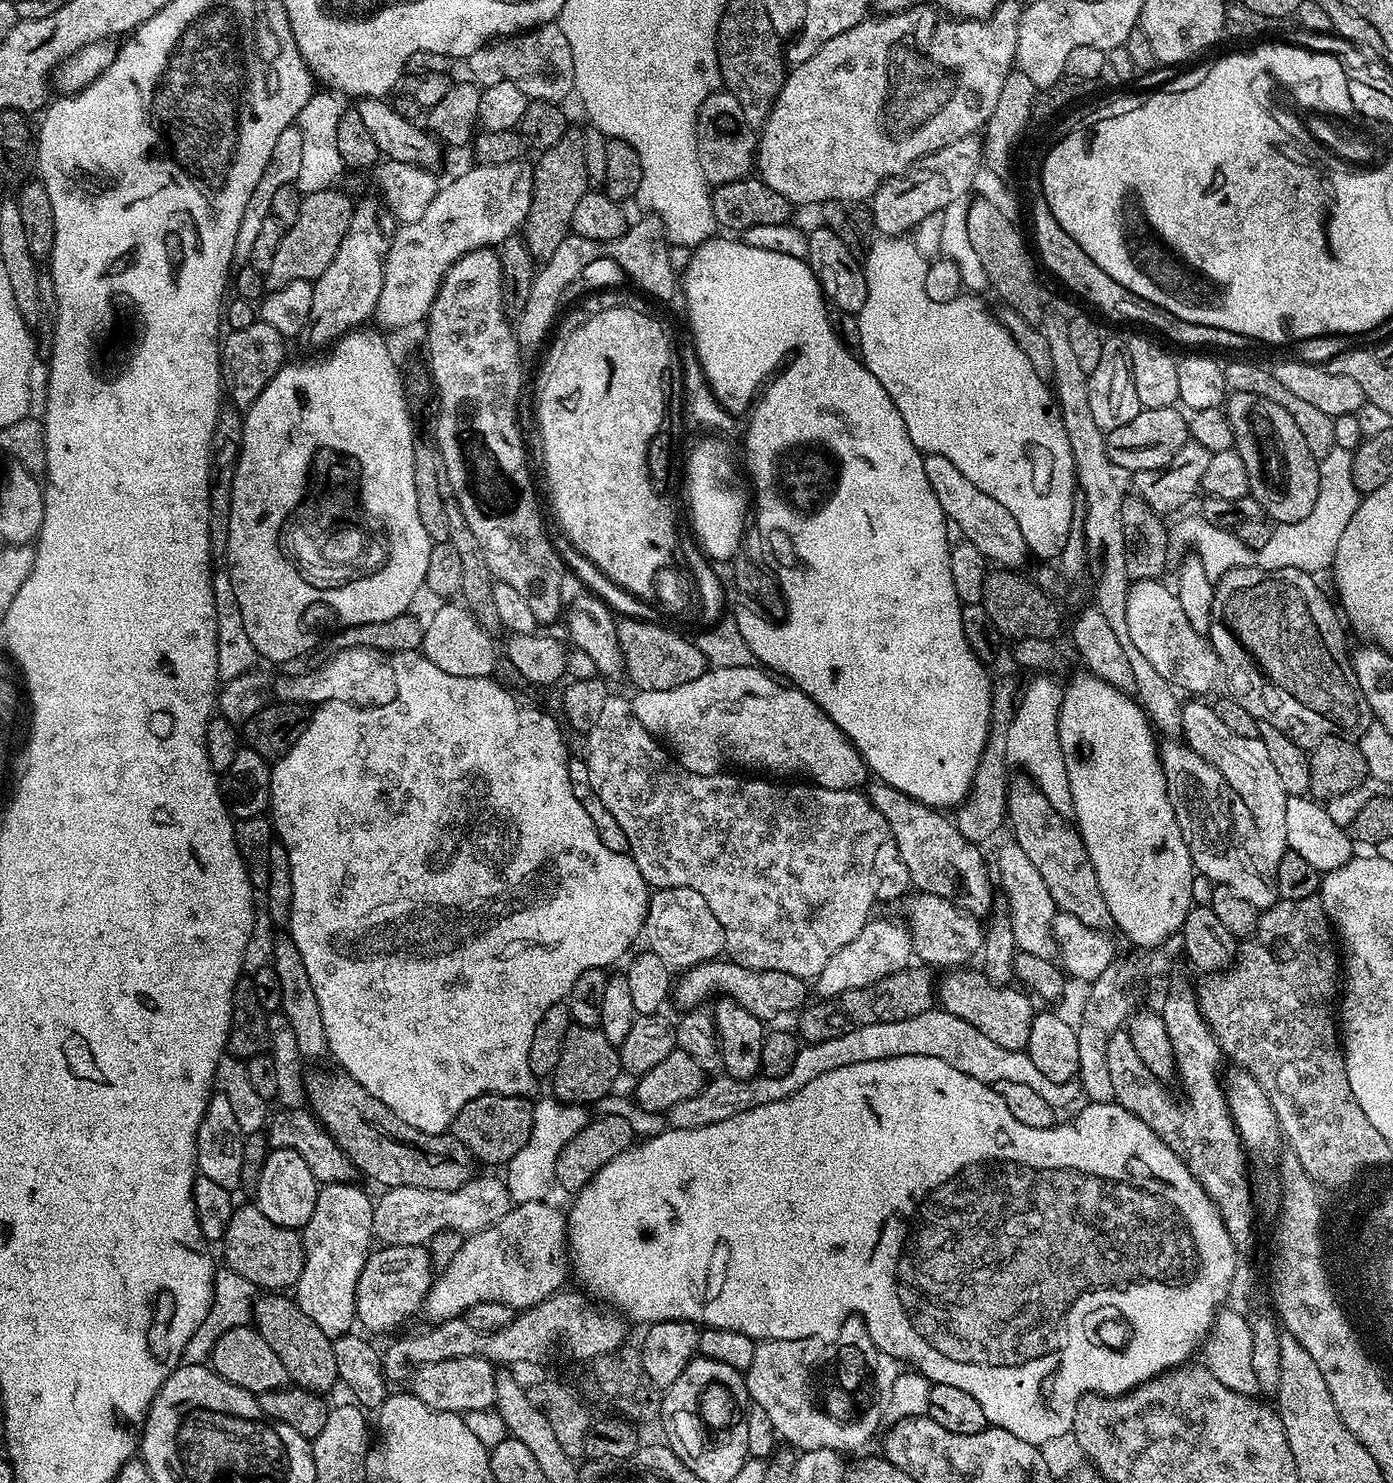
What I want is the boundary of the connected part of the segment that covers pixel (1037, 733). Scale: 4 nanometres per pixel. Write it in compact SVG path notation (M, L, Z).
M1036 676L1019 693L1016 701L1016 713L1008 727L1006 736L1006 754L1009 765L1025 768L1027 777L1059 813L1071 815L1073 794L1070 793L1069 774L1066 773L1066 760L1062 753L1062 744L1058 739L1058 714L1061 708L1063 687L1057 685L1048 676Z

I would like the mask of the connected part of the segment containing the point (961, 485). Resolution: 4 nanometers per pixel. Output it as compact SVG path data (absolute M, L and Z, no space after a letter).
M924 456L924 465L926 466L926 478L938 494L938 502L942 506L945 517L951 523L956 524L962 529L962 534L966 540L969 540L988 561L996 566L1020 566L1024 559L1029 559L1030 549L1028 543L1024 540L1022 530L1018 530L1018 522L1002 502L982 494L950 458L941 456Z

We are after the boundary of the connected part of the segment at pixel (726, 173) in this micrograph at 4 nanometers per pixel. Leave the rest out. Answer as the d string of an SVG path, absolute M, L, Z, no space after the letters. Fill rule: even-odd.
M727 90L712 92L699 108L696 119L696 136L698 138L698 158L702 172L710 186L720 187L732 181L745 179L753 169L758 136L755 129L746 122L738 98Z

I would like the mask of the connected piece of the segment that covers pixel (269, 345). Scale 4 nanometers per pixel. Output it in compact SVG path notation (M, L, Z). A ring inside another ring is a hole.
M263 322L242 326L242 330L231 330L223 337L220 345L220 379L224 382L227 399L229 401L232 399L231 407L233 409L248 409L256 401L258 394L262 394L262 390L270 382L270 378L274 378L274 374L278 374L278 370L284 367L286 363L284 344L286 344L285 336L278 334L278 330L274 330L274 326Z

